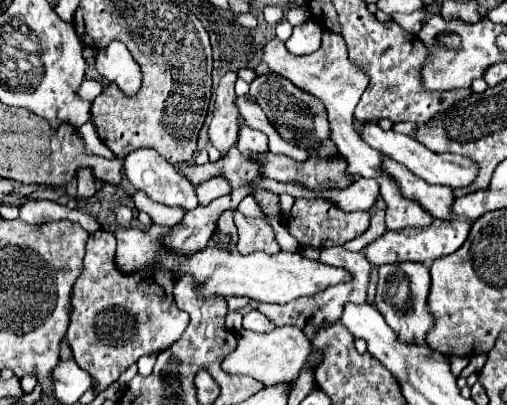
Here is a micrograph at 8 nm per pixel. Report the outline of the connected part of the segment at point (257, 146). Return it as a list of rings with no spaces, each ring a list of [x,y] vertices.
[[[242,119],[242,127],[238,133],[238,147],[240,151],[256,151],[256,153],[266,153],[268,151],[268,141],[266,135],[262,131],[254,131],[246,125],[246,121]]]

